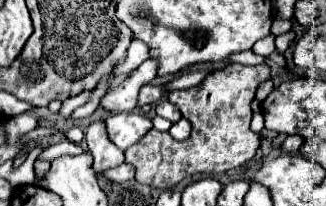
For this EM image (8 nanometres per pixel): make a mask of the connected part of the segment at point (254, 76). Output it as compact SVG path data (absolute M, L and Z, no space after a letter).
M229 64L229 66L221 68L221 70L211 72L209 80L203 80L203 86L169 92L169 102L181 110L185 120L191 122L191 126L193 126L191 136L187 140L176 141L168 132L149 130L141 140L124 152L125 162L135 166L135 180L139 184L147 184L151 188L169 190L177 182L181 182L185 176L193 176L193 174L199 174L199 172L219 174L219 172L239 168L239 166L247 164L249 160L253 160L253 156L255 156L255 152L257 152L257 148L261 144L261 136L249 130L251 102L255 98L257 86L263 80L269 78L269 72L271 72L269 64L259 64L259 66Z

